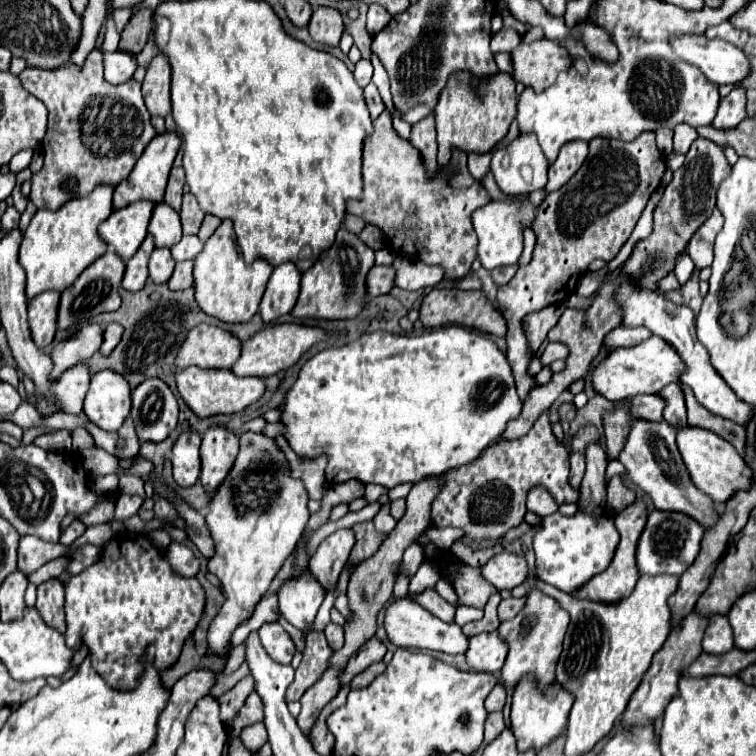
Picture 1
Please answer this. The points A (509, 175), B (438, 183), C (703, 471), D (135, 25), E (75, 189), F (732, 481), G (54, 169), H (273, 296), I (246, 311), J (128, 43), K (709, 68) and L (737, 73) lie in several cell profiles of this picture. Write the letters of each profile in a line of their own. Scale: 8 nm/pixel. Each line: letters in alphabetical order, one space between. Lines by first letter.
A
B
C F
D J
E G
H
I
K L

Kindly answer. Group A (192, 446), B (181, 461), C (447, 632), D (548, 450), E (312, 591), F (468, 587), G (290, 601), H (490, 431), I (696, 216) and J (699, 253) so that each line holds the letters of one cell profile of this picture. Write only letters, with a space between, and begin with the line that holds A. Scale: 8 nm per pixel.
A B
C
D
E G
F
H
I
J

